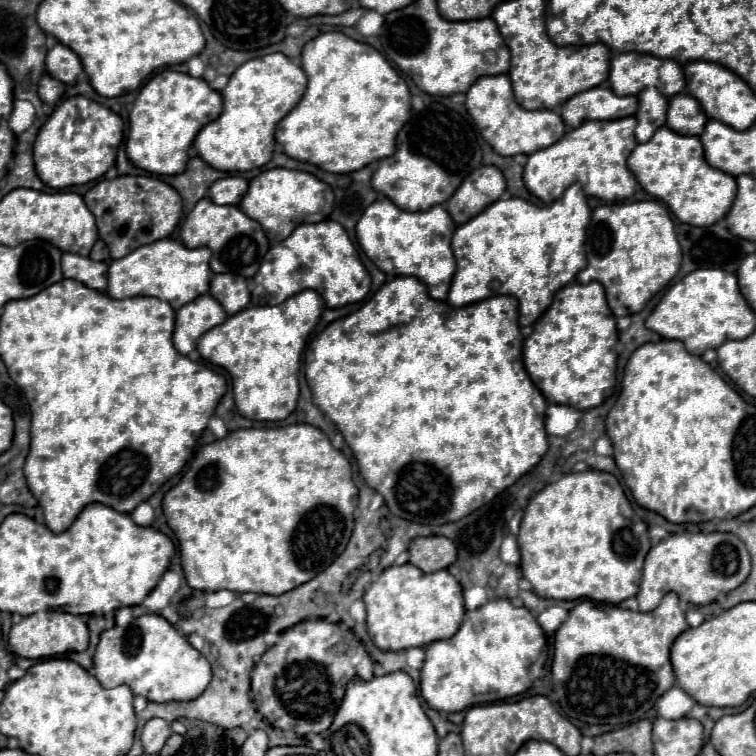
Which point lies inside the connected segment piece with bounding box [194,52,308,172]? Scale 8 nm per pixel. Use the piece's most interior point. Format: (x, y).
(262, 91)

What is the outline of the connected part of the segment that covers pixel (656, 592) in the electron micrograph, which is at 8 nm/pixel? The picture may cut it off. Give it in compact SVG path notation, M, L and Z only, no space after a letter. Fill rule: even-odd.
M712 532L712 534L672 534L660 544L652 546L640 580L638 604L640 612L652 612L664 594L678 592L680 598L694 606L706 606L716 600L718 594L728 594L740 586L750 574L750 554L746 546L734 534Z

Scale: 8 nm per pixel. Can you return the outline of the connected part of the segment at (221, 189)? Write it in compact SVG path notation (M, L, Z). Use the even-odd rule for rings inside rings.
M228 176L228 178L216 180L210 186L208 198L212 198L212 202L216 204L238 204L246 194L246 190L248 190L248 182L244 178Z

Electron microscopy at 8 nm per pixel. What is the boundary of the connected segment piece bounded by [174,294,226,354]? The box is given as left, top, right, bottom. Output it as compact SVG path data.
M202 294L200 298L182 306L176 312L174 348L180 354L190 354L196 348L198 338L224 320L226 320L224 308L210 294Z

